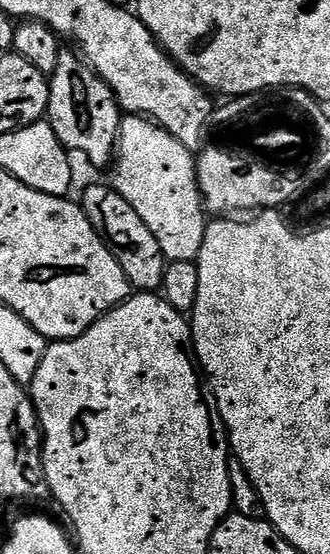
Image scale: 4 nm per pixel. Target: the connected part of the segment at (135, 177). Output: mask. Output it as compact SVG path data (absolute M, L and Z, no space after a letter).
M126 114L117 137L111 185L143 217L143 225L155 233L159 249L169 263L196 261L203 249L207 208L201 198L194 152L175 141L158 123L139 115Z

